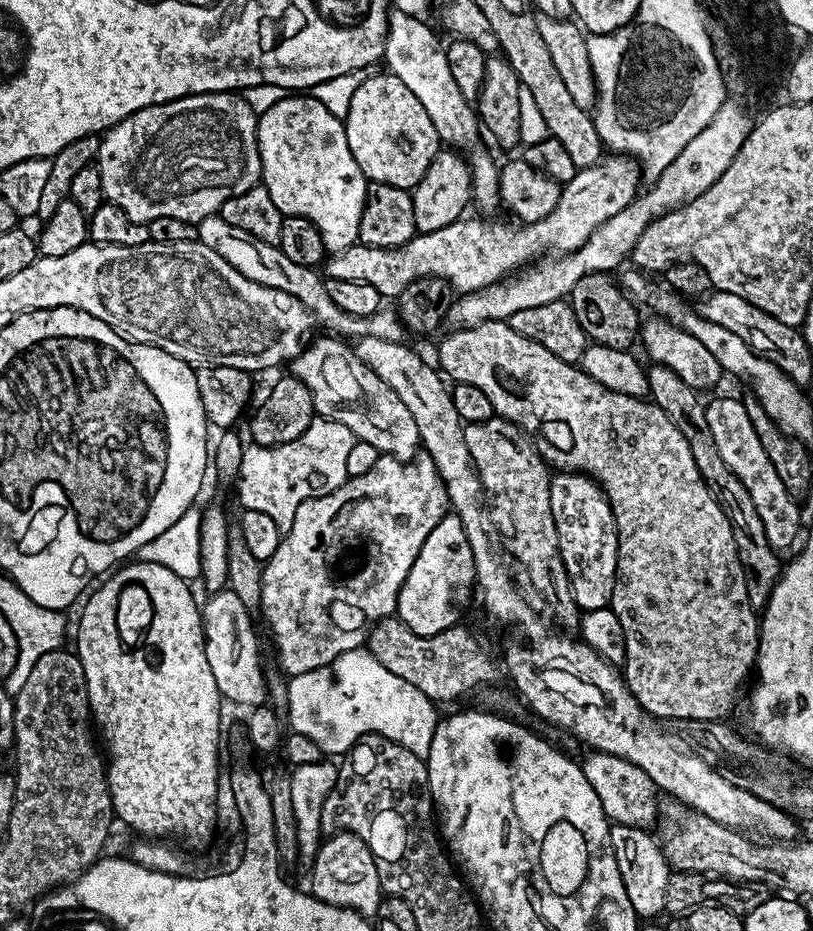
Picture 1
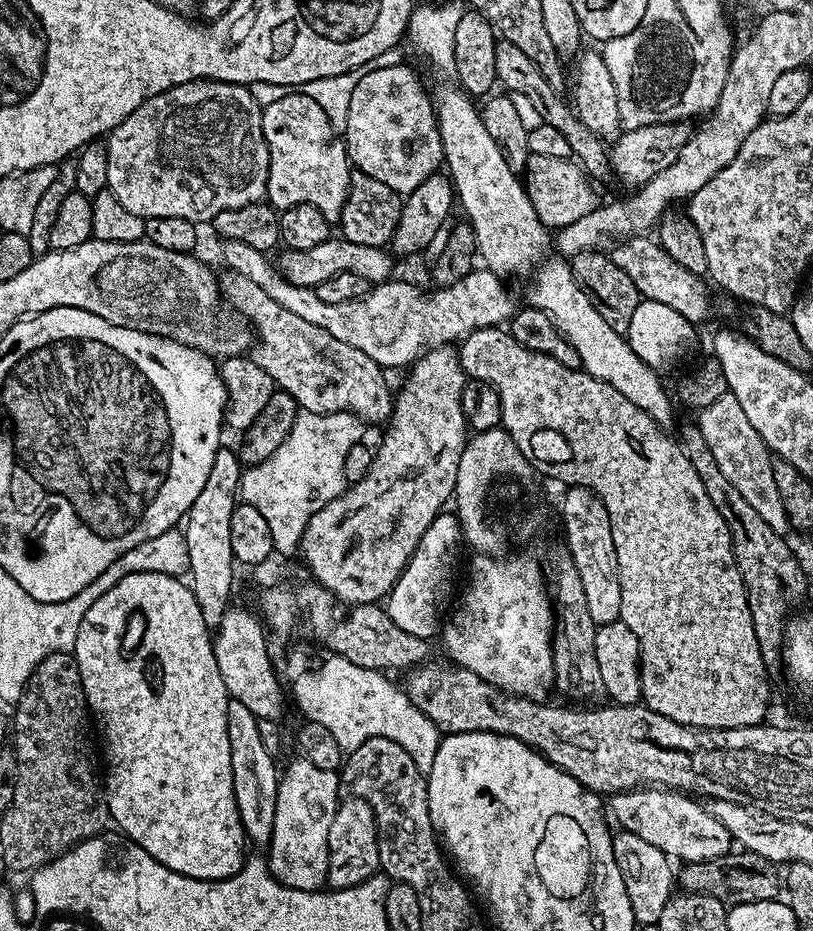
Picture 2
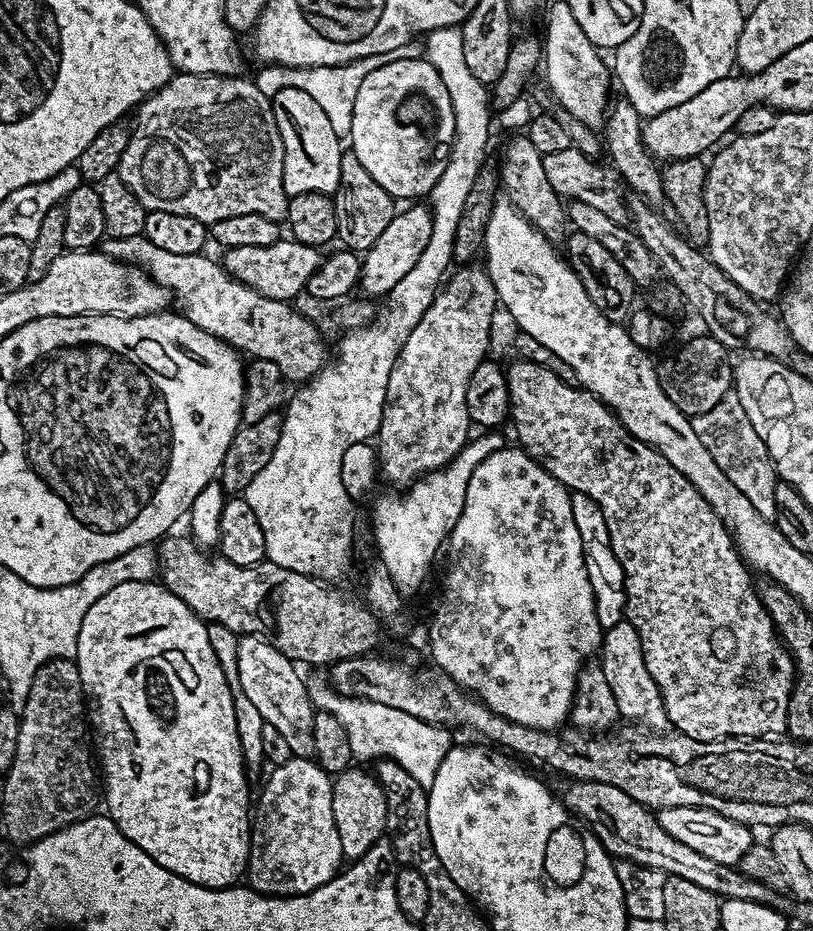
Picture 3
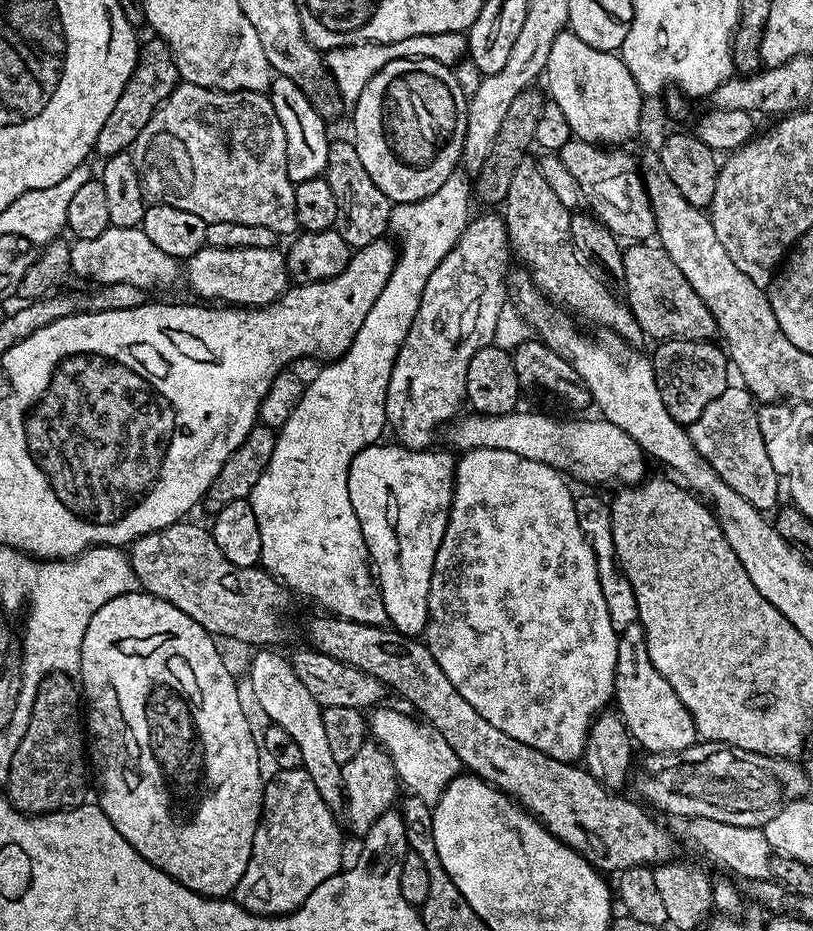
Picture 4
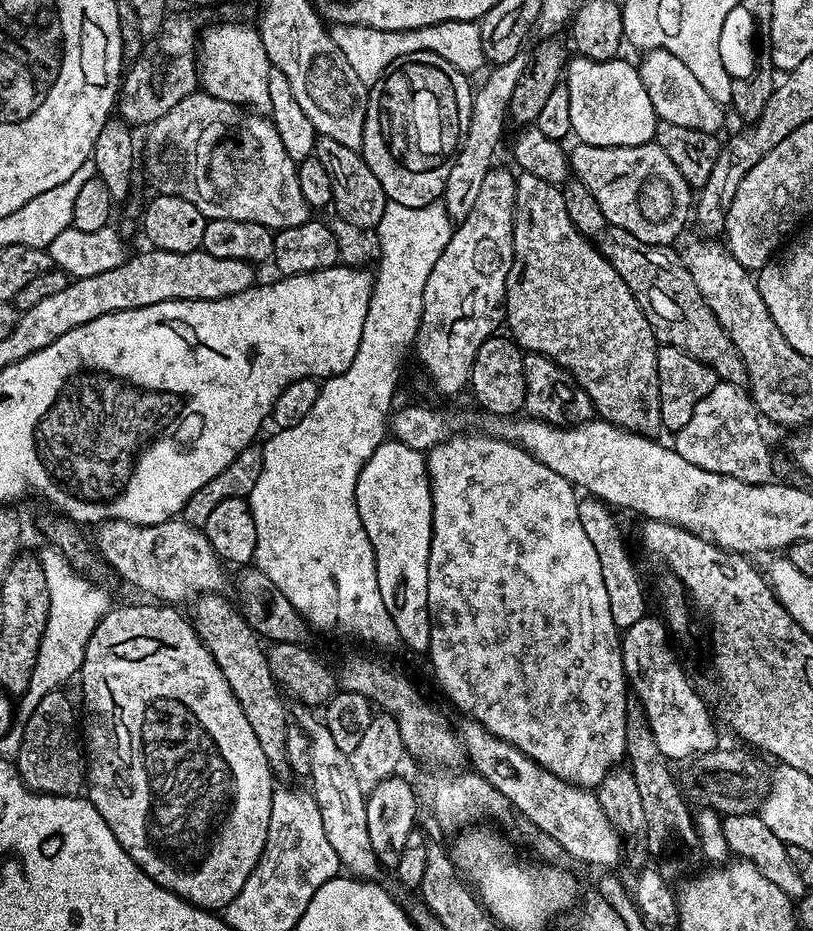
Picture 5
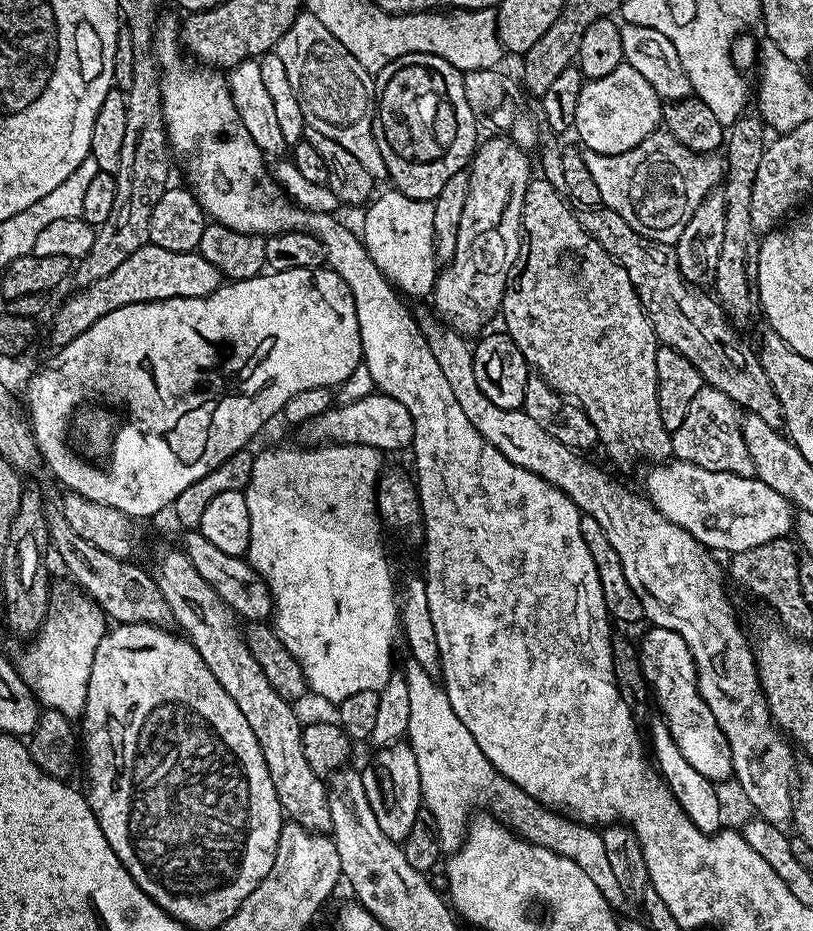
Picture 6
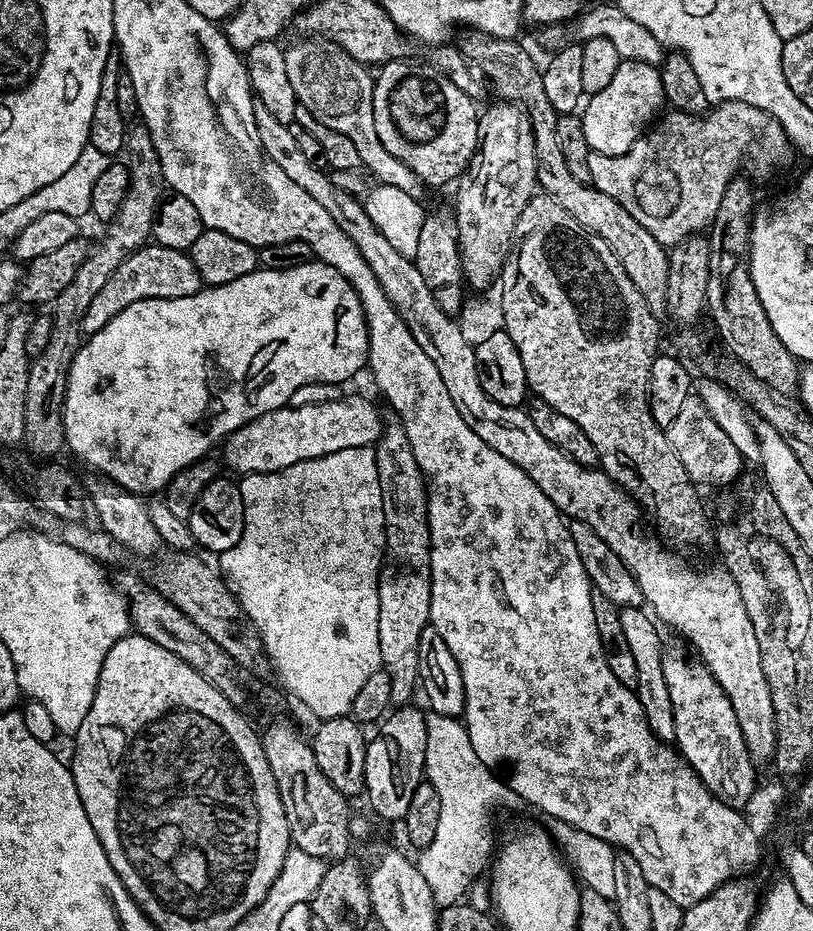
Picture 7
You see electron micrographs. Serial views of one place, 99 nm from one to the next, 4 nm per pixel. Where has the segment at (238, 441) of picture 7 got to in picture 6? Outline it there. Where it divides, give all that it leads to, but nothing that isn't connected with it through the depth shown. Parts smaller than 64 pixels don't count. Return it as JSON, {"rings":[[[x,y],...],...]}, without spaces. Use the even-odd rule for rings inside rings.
{"rings":[[[383,394],[376,396],[360,396],[349,404],[337,403],[327,408],[322,414],[305,423],[302,431],[312,446],[325,444],[361,444],[376,448],[381,454],[400,452],[411,449],[414,426],[410,412],[398,398],[390,398]],[[340,404],[340,405],[339,405]]]}

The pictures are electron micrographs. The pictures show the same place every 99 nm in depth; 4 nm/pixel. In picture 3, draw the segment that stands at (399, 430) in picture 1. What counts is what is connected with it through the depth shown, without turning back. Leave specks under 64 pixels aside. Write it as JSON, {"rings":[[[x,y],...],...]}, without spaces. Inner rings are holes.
{"rings":[[[143,234],[134,238],[108,238],[103,241],[102,250],[110,258],[121,260],[127,264],[135,264],[148,273],[148,277],[161,284],[180,303],[179,311],[194,326],[214,334],[220,340],[226,340],[237,352],[247,354],[252,358],[269,360],[278,365],[278,370],[282,370],[285,381],[300,380],[296,382],[307,382],[320,373],[320,369],[325,367],[324,360],[324,340],[320,337],[320,332],[287,300],[275,300],[266,298],[266,294],[258,294],[250,286],[238,282],[225,269],[223,263],[214,261],[208,254],[195,252],[194,254],[170,254],[166,250],[161,250],[154,246],[154,242],[147,240]]]}

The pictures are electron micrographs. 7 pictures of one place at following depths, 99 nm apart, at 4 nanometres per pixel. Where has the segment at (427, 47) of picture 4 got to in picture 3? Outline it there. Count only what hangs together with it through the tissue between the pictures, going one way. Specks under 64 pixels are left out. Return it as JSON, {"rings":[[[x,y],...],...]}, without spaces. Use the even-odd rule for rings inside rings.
{"rings":[[[413,42],[406,46],[398,46],[398,50],[390,50],[386,54],[374,54],[370,58],[351,60],[348,64],[338,66],[318,66],[317,68],[283,68],[280,64],[264,64],[261,72],[254,76],[254,83],[262,94],[274,97],[278,90],[293,88],[294,90],[306,90],[318,106],[322,106],[326,118],[330,118],[330,126],[334,126],[334,134],[342,138],[351,137],[352,123],[354,122],[354,98],[358,98],[358,86],[362,86],[362,78],[370,74],[370,70],[378,70],[378,66],[389,64],[395,60],[419,60],[422,56],[422,48],[419,43]]]}

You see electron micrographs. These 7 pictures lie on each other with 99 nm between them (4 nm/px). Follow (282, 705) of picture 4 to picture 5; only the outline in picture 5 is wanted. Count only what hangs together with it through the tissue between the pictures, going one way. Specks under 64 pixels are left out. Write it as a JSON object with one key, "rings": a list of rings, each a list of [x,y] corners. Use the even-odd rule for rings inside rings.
{"rings":[[[308,716],[302,721],[302,727],[308,735],[308,749],[311,754],[308,771],[310,781],[312,780],[310,791],[318,802],[318,810],[322,810],[322,827],[326,829],[326,838],[330,838],[334,854],[338,854],[341,865],[353,877],[371,881],[379,877],[376,875],[382,871],[382,865],[370,840],[366,793],[354,778],[354,766],[350,766],[350,755],[338,750],[337,743],[334,742],[333,735],[323,719],[316,717],[315,720],[314,717]]]}

